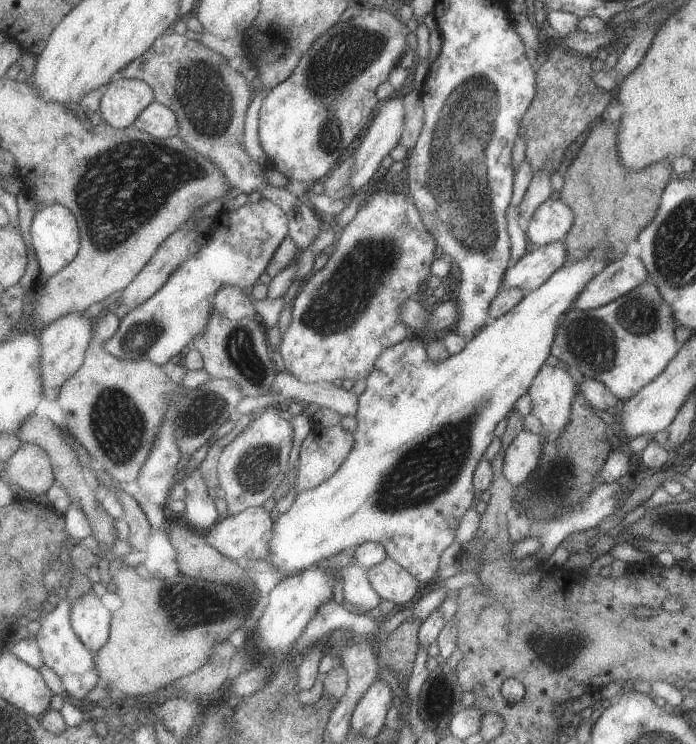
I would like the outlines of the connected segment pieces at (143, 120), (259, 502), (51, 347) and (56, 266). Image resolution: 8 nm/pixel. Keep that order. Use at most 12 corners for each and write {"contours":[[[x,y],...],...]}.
{"contours":[[[153,102],[134,123],[157,139],[180,135],[177,114]],[[270,407],[220,457],[237,515],[283,485],[293,450],[285,409]],[[72,313],[41,331],[44,396],[85,363],[94,326]],[[41,207],[30,233],[43,281],[80,252],[77,216]]]}

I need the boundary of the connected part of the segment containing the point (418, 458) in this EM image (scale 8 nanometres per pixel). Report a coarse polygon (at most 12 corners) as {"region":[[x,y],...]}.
{"region":[[603,262],[565,263],[445,360],[412,335],[356,445],[276,516],[297,575],[374,541],[415,581],[495,426]]}

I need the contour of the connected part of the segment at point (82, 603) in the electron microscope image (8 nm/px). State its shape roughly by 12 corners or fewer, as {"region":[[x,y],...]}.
{"region":[[92,590],[71,612],[73,629],[94,654],[111,635],[114,612]]}

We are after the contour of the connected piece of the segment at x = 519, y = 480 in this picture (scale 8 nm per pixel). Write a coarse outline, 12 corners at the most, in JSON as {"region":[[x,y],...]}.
{"region":[[521,430],[507,446],[502,474],[514,488],[537,467],[541,436]]}

